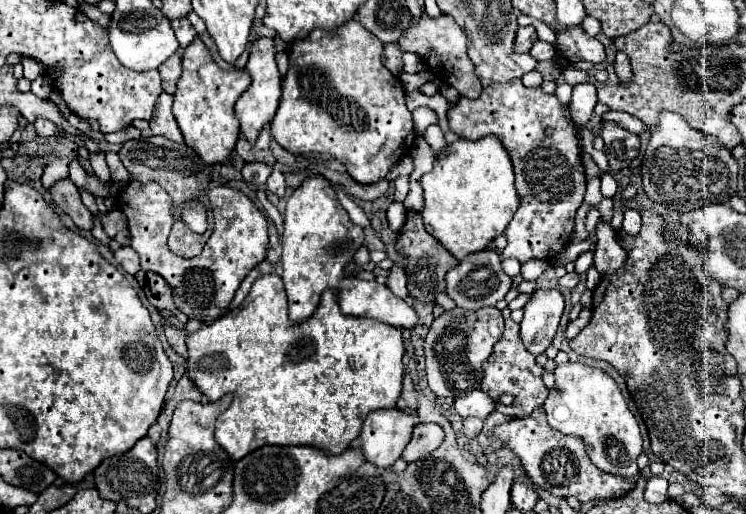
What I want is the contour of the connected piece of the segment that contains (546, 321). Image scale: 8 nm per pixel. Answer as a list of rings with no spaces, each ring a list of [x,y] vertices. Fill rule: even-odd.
[[[534,290],[524,306],[522,342],[534,354],[542,354],[554,340],[556,328],[564,314],[564,296],[560,290]]]

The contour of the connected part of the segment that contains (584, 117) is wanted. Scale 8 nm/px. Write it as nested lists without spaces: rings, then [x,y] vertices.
[[[587,82],[582,84],[576,84],[572,88],[572,100],[568,104],[570,108],[570,114],[572,114],[572,120],[582,126],[582,124],[588,124],[588,120],[592,118],[594,114],[594,106],[596,106],[596,86]]]

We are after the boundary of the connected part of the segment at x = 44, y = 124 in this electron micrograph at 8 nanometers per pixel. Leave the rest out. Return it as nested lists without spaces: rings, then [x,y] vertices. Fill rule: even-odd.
[[[38,120],[38,122],[34,122],[34,128],[36,128],[36,134],[38,136],[44,136],[44,138],[48,138],[48,136],[58,136],[60,134],[60,130],[56,128],[56,124],[54,122],[50,122],[50,120]]]

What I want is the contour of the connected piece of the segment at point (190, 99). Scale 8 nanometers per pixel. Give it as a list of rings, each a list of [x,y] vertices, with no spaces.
[[[194,38],[184,50],[182,76],[174,94],[174,118],[184,134],[186,144],[194,148],[204,162],[214,164],[230,158],[240,134],[234,104],[248,86],[250,74],[246,70],[222,70],[200,38]]]

